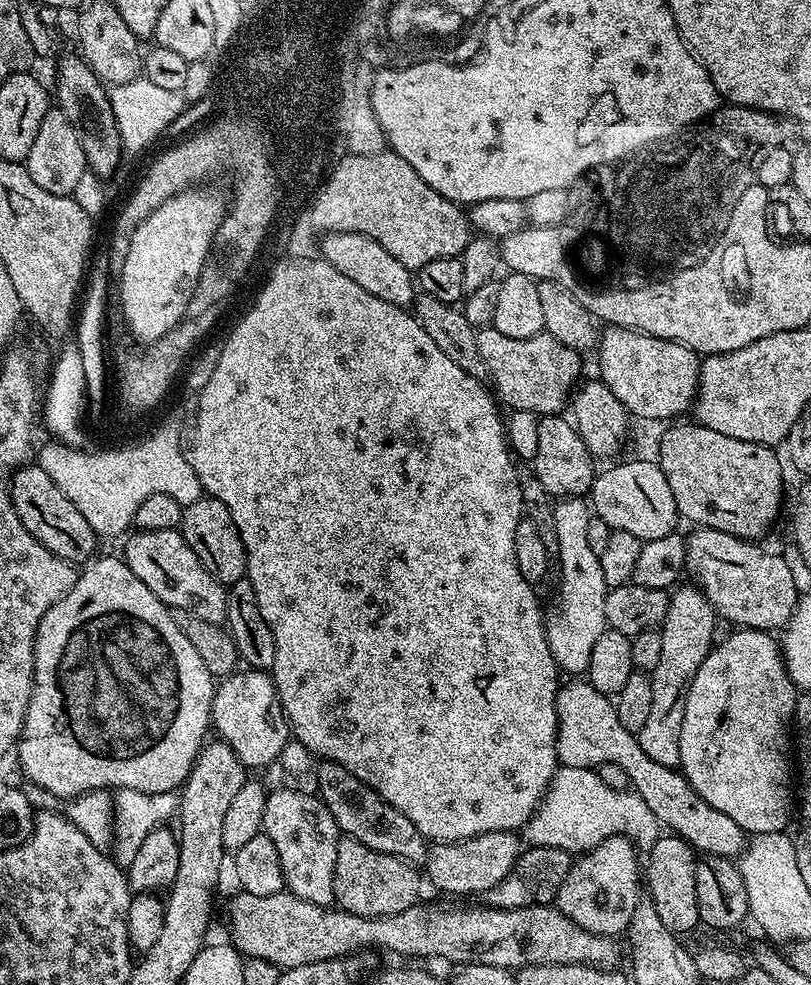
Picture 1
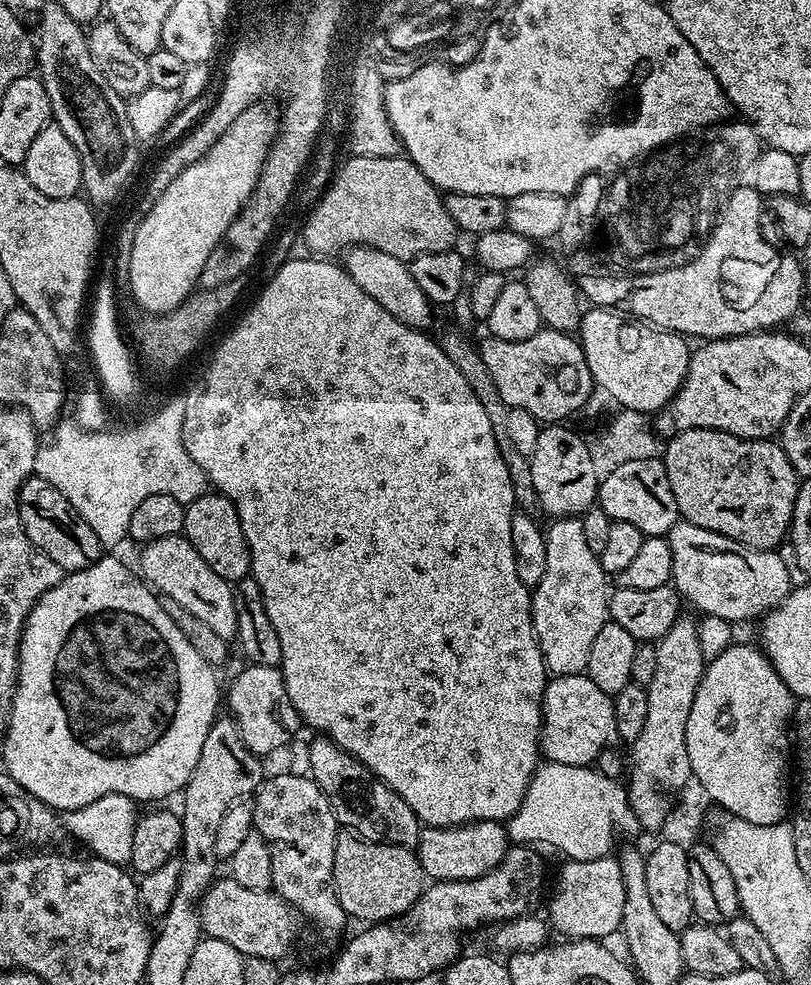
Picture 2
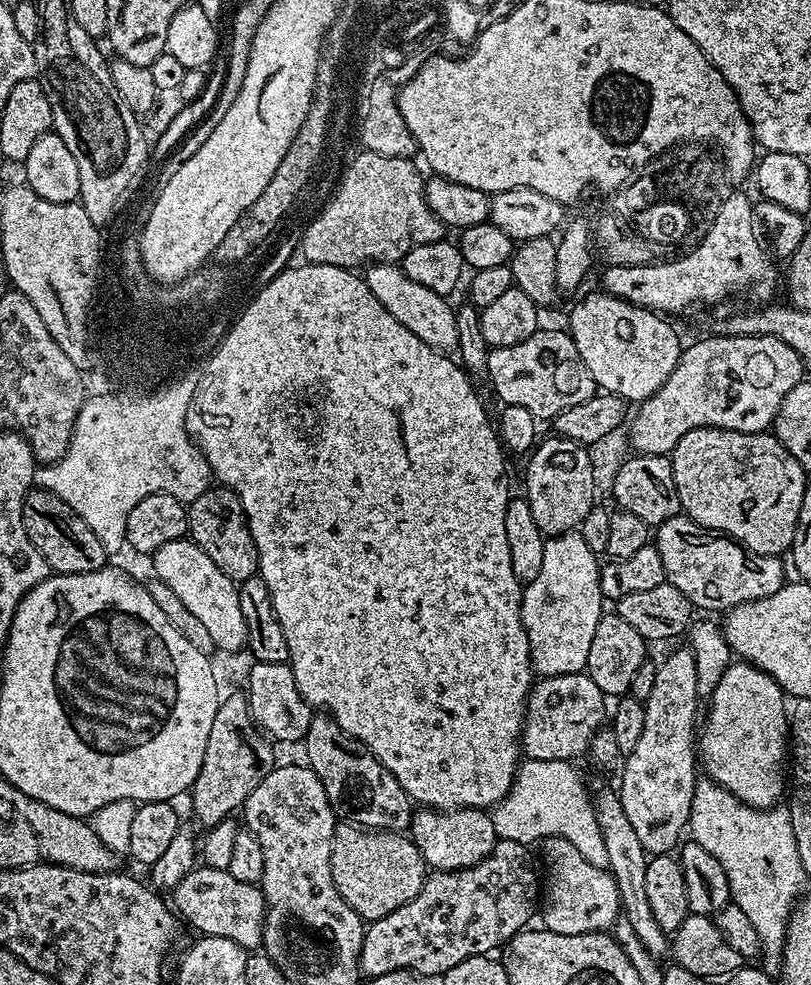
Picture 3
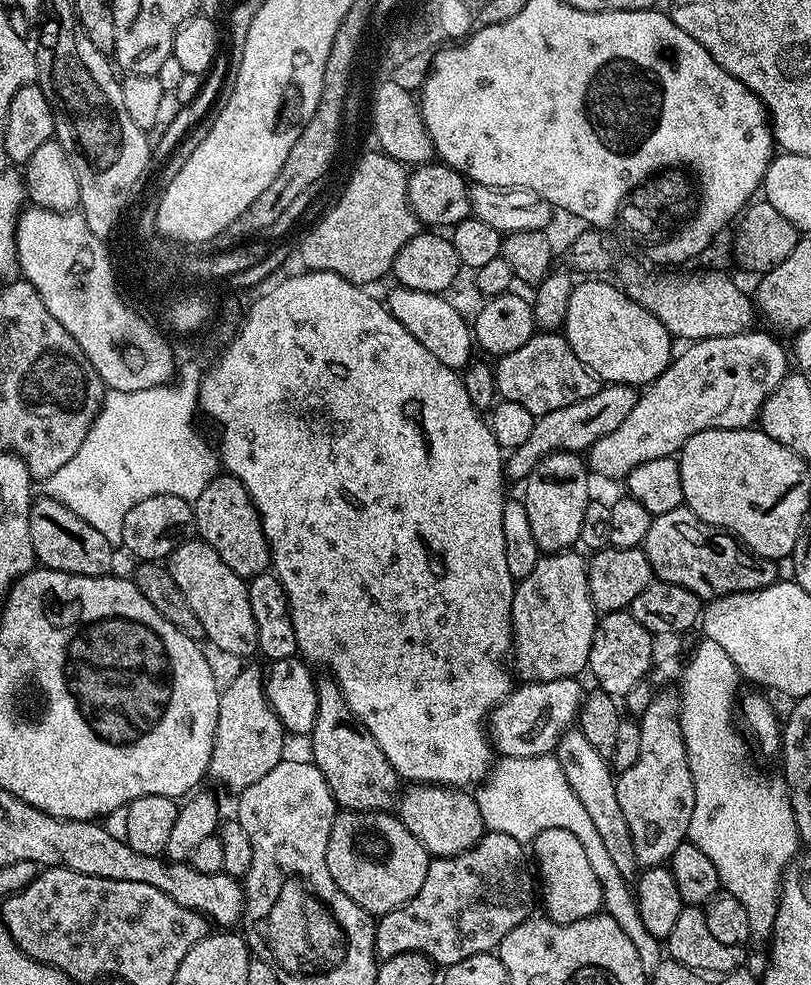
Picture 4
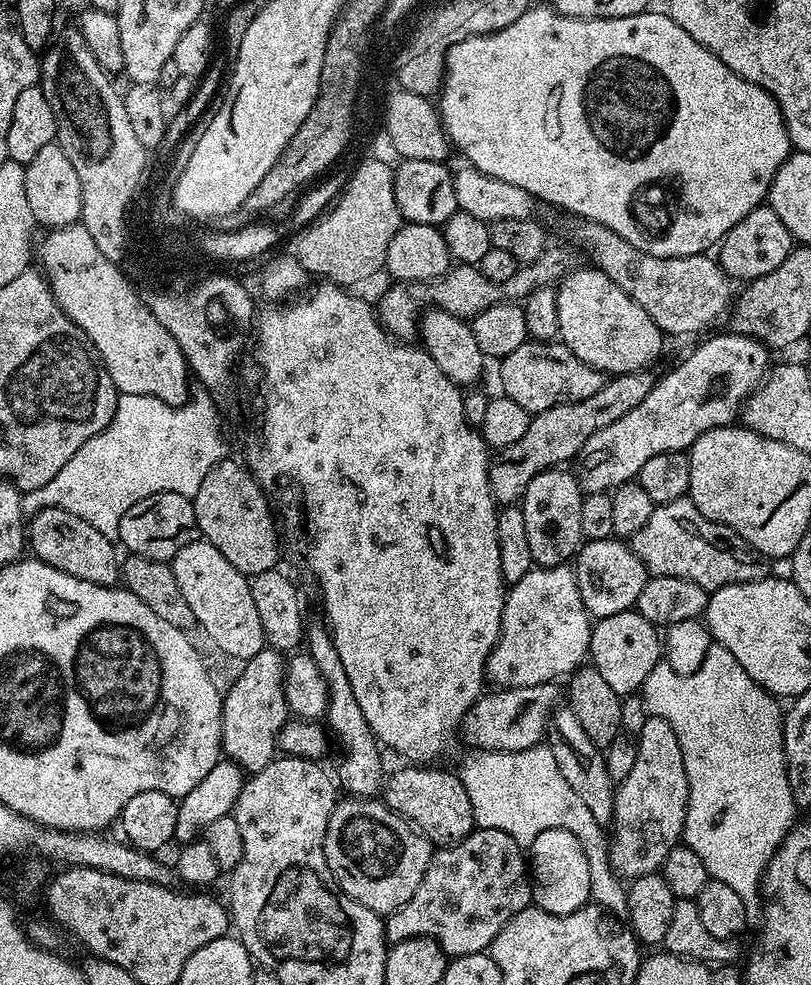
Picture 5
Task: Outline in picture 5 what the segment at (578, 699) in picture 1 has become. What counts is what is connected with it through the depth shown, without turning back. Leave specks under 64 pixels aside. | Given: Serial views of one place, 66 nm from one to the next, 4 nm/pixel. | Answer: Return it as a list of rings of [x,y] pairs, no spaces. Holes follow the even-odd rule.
[[[555,683],[521,688],[502,688],[485,691],[466,710],[458,736],[472,750],[482,752],[517,752],[537,747],[545,739],[560,692]]]

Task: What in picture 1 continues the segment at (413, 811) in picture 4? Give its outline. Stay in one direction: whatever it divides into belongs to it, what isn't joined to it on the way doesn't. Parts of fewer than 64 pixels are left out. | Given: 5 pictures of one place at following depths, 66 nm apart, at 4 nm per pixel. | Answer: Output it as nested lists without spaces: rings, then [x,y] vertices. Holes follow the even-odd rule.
[[[491,832],[478,834],[473,840],[458,844],[433,843],[428,850],[426,880],[440,892],[449,892],[452,896],[476,896],[490,891],[514,866],[520,857],[522,840],[516,832]]]

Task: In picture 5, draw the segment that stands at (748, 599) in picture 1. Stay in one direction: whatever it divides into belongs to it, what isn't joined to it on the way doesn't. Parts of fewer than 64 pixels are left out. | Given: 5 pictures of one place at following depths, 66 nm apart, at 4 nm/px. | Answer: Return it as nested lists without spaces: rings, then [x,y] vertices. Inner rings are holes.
[[[690,499],[658,504],[654,514],[630,538],[634,554],[653,576],[681,576],[698,582],[707,592],[714,593],[722,586],[738,582],[763,580],[770,572],[769,557],[755,552],[747,542],[726,525],[706,518]]]

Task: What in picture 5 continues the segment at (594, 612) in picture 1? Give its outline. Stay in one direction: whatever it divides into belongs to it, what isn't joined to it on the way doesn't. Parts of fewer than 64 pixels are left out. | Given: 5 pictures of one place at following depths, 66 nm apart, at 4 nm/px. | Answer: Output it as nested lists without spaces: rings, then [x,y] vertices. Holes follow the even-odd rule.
[[[559,564],[553,568],[533,567],[518,583],[507,589],[500,637],[488,656],[487,679],[491,683],[493,680],[497,689],[502,689],[550,684],[559,681],[559,676],[571,677],[589,659],[592,626],[593,621],[586,606],[582,606],[582,594],[578,594],[575,571],[568,564]]]

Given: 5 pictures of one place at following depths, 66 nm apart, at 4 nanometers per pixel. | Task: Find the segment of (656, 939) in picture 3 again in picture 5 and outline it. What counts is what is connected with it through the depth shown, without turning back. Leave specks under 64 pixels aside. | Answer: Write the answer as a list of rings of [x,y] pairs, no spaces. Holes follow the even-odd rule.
[[[560,706],[553,711],[546,733],[546,746],[554,754],[554,762],[558,762],[558,770],[562,770],[562,778],[570,782],[570,790],[582,798],[582,803],[590,810],[591,817],[600,825],[612,823],[616,788],[608,773],[608,762],[605,753],[590,740],[574,710],[570,706]]]

